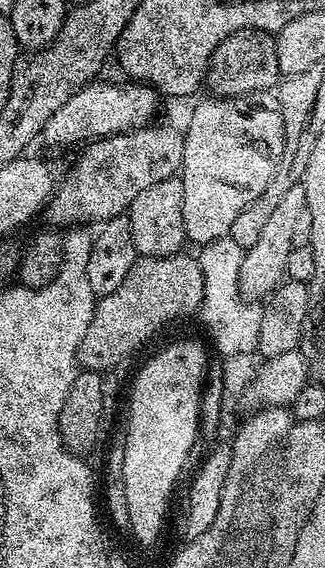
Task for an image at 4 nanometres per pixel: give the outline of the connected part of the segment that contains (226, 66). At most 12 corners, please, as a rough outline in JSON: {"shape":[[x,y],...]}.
{"shape":[[237,30],[215,49],[206,85],[239,98],[275,88],[276,37]]}

